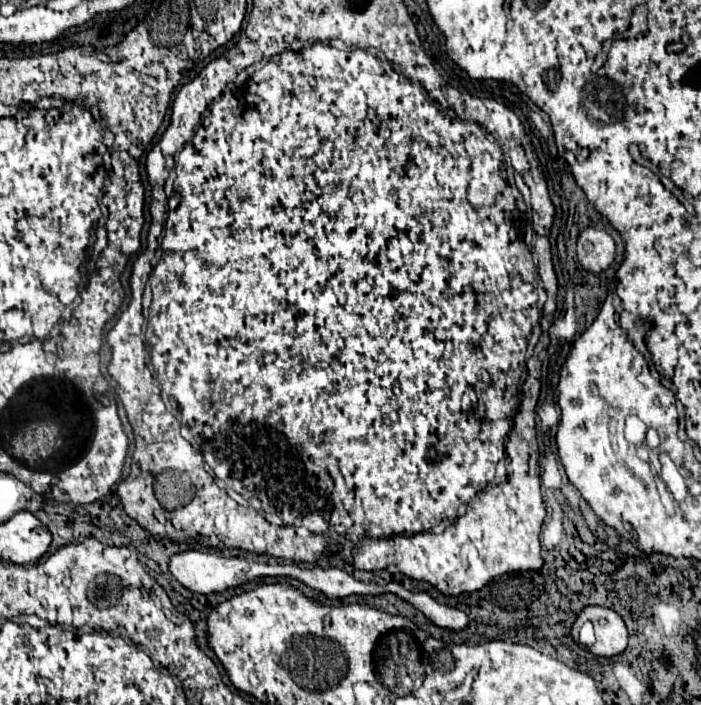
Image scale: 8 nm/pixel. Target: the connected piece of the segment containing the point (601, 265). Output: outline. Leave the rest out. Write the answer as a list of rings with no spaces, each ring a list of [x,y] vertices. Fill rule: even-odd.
[[[585,228],[577,240],[579,264],[593,274],[607,270],[617,256],[617,246],[611,234],[597,228]]]

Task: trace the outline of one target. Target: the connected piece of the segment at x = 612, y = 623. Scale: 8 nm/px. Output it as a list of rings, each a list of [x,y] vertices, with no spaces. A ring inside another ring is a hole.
[[[587,606],[579,612],[571,628],[571,636],[575,642],[579,642],[579,628],[587,620],[595,626],[595,636],[597,636],[597,642],[589,648],[591,654],[611,658],[611,656],[621,654],[627,648],[629,634],[627,634],[623,618],[615,610],[603,608],[603,606]]]

